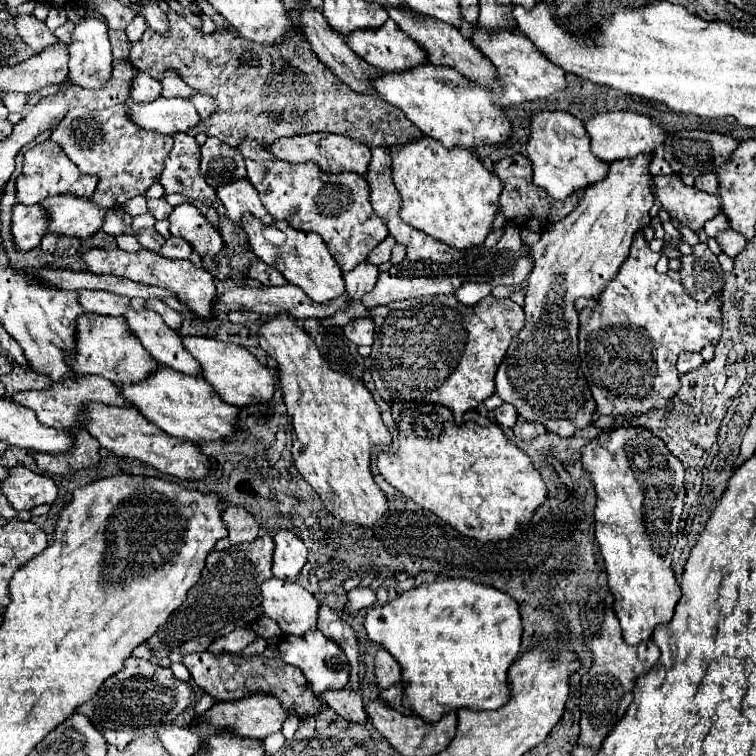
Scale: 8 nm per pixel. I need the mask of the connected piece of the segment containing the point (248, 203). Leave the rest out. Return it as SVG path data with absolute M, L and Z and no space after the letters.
M247 177L237 179L237 181L229 183L229 185L221 185L217 189L217 197L223 201L223 205L227 209L227 217L231 221L235 221L235 223L239 223L239 219L241 219L241 215L245 211L253 213L265 225L271 225L273 223L273 217L261 205L259 193L257 193L257 189L253 189L253 185L249 183Z

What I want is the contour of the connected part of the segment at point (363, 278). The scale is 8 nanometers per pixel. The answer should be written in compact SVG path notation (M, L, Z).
M363 261L355 269L343 273L343 277L345 277L345 283L347 283L347 293L357 303L361 299L361 295L369 293L373 289L373 285L377 283L379 267L373 265L373 263L369 263L369 261Z

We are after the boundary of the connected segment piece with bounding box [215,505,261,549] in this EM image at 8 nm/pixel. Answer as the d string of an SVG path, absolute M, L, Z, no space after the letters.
M241 505L227 507L223 511L223 519L229 525L229 533L215 545L217 549L227 549L231 545L239 545L259 537L261 527L257 525L257 521L253 521L253 517L249 517L249 513L245 513L245 509L241 509Z

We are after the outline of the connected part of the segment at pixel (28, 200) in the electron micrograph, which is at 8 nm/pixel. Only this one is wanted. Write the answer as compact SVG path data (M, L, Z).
M47 139L45 143L39 143L25 153L23 171L17 177L17 201L23 205L35 205L35 203L43 201L45 197L59 195L59 193L73 193L79 197L91 197L95 187L97 187L97 177L81 173L77 169L77 165L65 155L65 151L57 143Z

